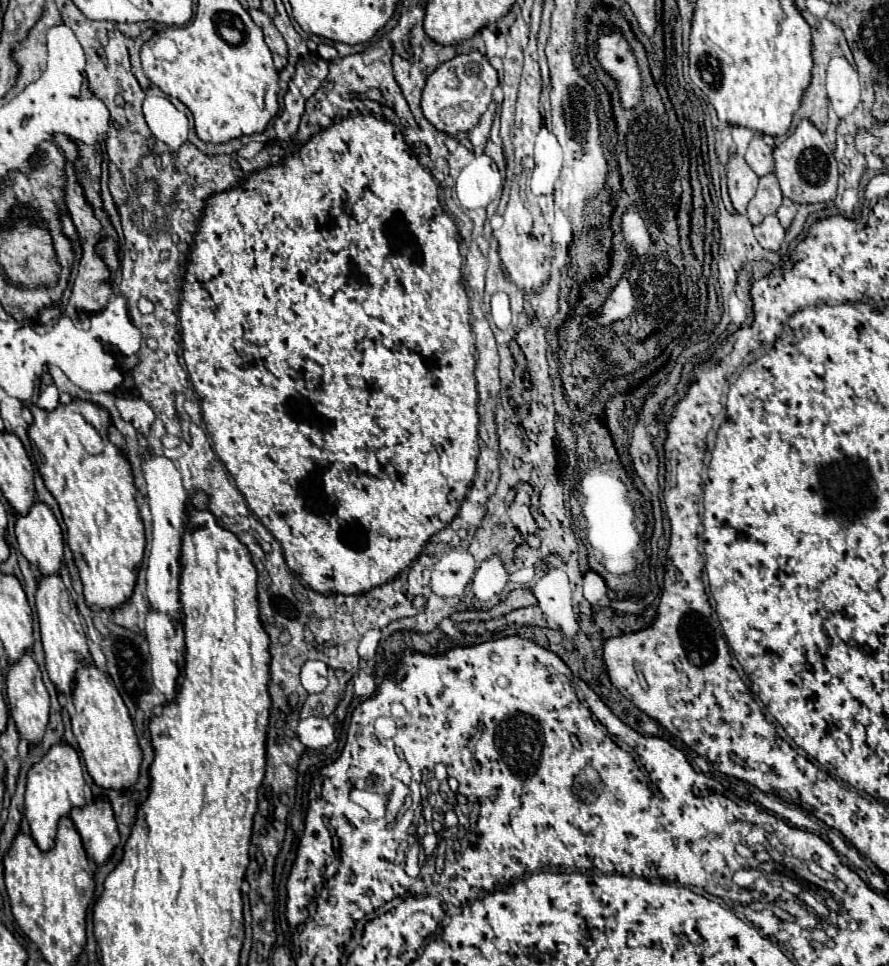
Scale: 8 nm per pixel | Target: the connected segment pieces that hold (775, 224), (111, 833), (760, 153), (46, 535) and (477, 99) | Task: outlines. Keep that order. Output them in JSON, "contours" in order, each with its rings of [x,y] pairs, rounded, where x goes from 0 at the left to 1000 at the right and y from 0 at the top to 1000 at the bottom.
{"contours":[[[[872,223],[861,225],[856,233],[847,235],[847,241],[849,241],[854,254],[863,260],[876,260],[881,247],[883,247],[883,237],[879,235],[879,231]]],[[[116,827],[96,833],[93,837],[80,840],[80,850],[91,864],[98,887],[109,895],[118,895],[125,889],[125,883],[134,875],[132,852],[125,840],[125,833]]],[[[856,142],[845,144],[843,154],[838,158],[838,167],[840,171],[849,177],[852,183],[865,181],[872,175],[872,167],[870,167],[870,156],[861,150],[861,146]]],[[[39,521],[28,535],[19,535],[21,570],[48,597],[66,595],[71,581],[69,546],[51,521]]],[[[532,53],[528,57],[514,57],[512,61],[492,69],[487,78],[483,78],[474,100],[476,119],[492,136],[501,140],[512,142],[516,138],[528,138],[539,127],[541,119],[552,107],[552,98],[559,88],[559,73],[550,67],[548,59],[543,59],[539,53]]]]}

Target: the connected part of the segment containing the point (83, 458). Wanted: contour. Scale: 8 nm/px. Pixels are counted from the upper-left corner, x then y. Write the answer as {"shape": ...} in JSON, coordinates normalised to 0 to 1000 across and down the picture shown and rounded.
{"shape":[[[80,413],[78,417],[64,419],[60,425],[46,423],[44,419],[33,419],[33,425],[37,430],[37,440],[33,440],[30,448],[35,454],[37,475],[51,504],[66,521],[71,541],[75,543],[75,562],[84,575],[87,587],[93,589],[89,595],[93,601],[96,624],[102,630],[129,630],[147,618],[152,608],[152,583],[161,581],[163,568],[163,552],[152,519],[154,506],[150,500],[147,479],[136,463],[127,461],[123,452],[114,452],[114,448],[105,442],[102,436],[125,436],[116,421],[102,415]]]}

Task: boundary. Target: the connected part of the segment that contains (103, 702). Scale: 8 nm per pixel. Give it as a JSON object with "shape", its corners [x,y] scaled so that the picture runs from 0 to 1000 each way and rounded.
{"shape":[[[105,688],[87,695],[87,711],[82,711],[80,724],[84,730],[84,740],[80,744],[82,761],[105,808],[114,817],[127,817],[134,821],[147,817],[156,806],[161,780],[156,775],[147,742],[134,715],[125,703],[114,693],[109,693],[109,688]]]}

